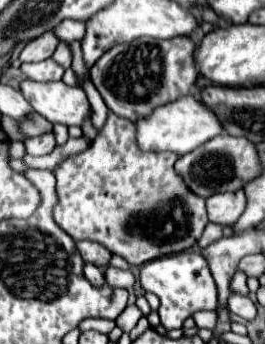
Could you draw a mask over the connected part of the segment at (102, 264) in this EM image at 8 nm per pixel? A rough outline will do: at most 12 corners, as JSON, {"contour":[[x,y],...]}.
{"contour":[[79,241],[77,249],[85,263],[105,269],[111,251],[91,241]]}

